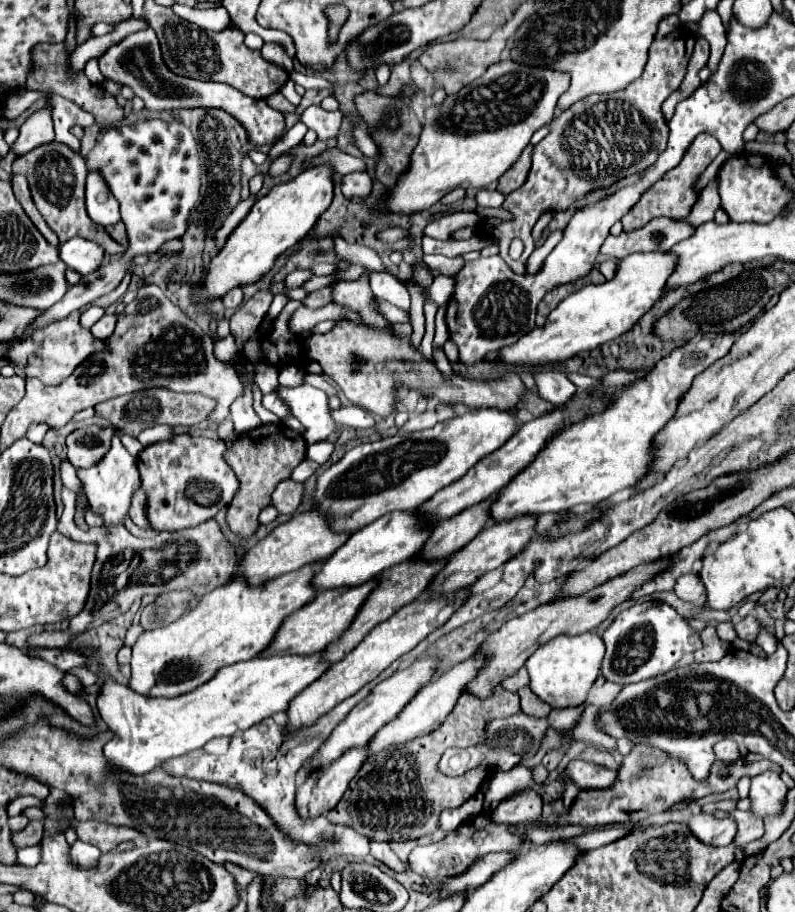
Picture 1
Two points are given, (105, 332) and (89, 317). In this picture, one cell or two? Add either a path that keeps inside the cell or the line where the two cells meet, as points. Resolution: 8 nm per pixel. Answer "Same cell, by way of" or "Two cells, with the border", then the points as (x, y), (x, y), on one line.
Two cells, with the border (90, 329), (107, 312)

